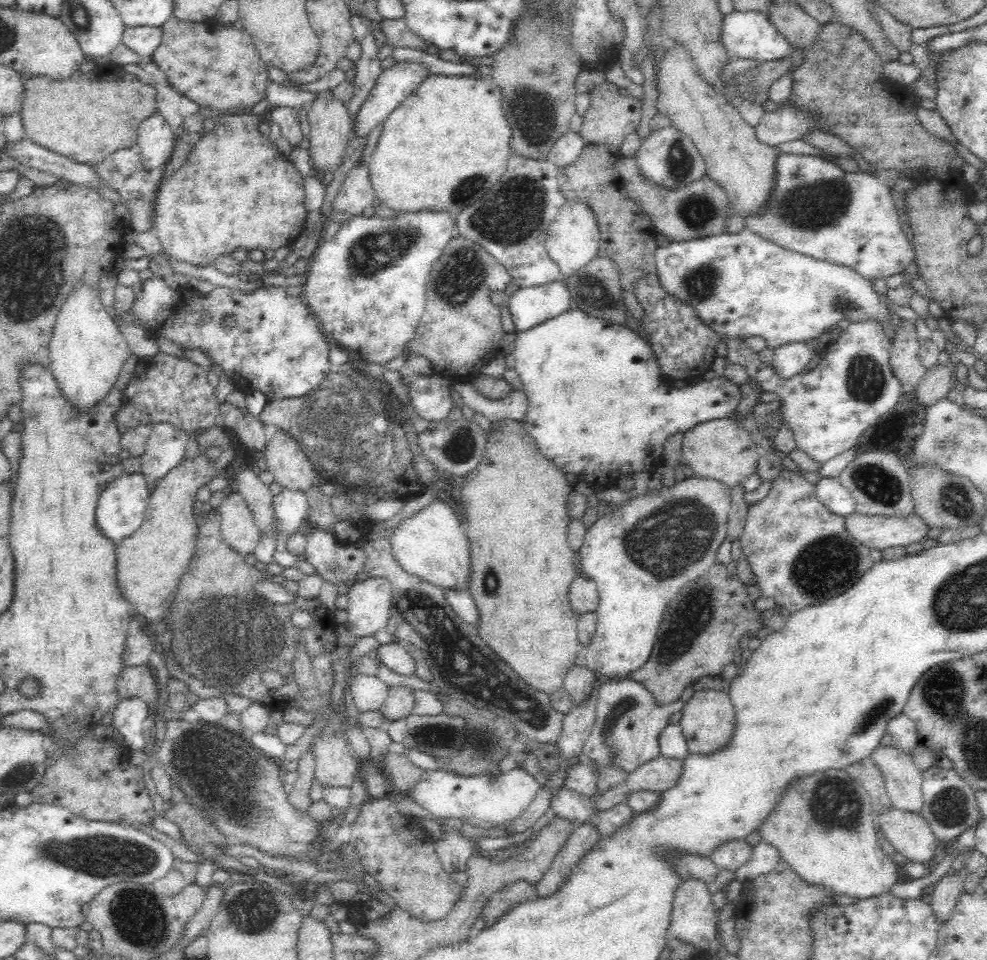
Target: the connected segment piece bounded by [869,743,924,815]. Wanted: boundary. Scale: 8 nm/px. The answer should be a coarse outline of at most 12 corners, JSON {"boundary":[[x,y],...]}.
{"boundary":[[881,743],[869,757],[893,808],[920,815],[921,770],[911,754]]}

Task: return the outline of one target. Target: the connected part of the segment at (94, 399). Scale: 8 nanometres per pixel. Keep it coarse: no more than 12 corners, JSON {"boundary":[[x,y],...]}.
{"boundary":[[78,282],[62,304],[49,370],[90,412],[132,351],[100,295]]}

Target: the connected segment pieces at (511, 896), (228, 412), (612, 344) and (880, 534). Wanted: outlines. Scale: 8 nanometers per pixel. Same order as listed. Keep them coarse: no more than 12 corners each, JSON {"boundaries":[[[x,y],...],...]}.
{"boundaries":[[[516,881],[494,892],[481,910],[485,926],[519,902],[538,897],[535,883]],[[222,403],[222,421],[250,449],[264,450],[260,421]],[[582,310],[516,334],[522,423],[596,492],[732,417],[652,346]],[[915,514],[843,517],[848,534],[883,551],[925,538]]]}

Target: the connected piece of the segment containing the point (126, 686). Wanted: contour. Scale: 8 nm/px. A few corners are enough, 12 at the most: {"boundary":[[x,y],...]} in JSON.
{"boundary":[[149,665],[130,666],[120,675],[121,699],[138,698],[157,708],[158,684]]}

